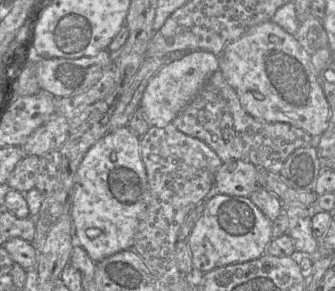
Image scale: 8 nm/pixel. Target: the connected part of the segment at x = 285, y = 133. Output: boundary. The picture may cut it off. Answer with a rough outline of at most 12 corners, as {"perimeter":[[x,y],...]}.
{"perimeter":[[220,70],[175,117],[223,163],[280,173],[313,137],[242,108]]}

